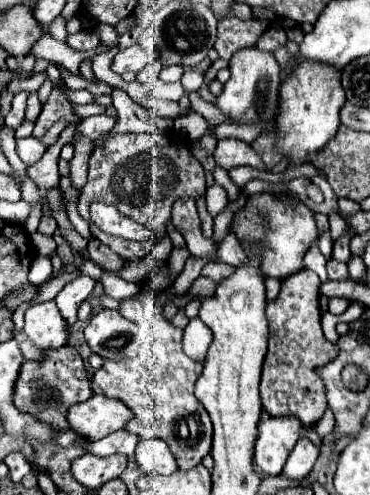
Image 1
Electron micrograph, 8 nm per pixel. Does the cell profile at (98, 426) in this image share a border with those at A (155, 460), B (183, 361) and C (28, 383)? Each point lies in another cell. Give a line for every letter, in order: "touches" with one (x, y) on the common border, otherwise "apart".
A: apart
B: touches (122, 403)
C: touches (72, 406)

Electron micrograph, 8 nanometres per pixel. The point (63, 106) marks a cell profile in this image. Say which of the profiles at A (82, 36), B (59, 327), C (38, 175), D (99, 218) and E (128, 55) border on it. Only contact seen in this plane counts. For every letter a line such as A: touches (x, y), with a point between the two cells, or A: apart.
A: apart
B: apart
C: touches (61, 133)
D: apart
E: apart

